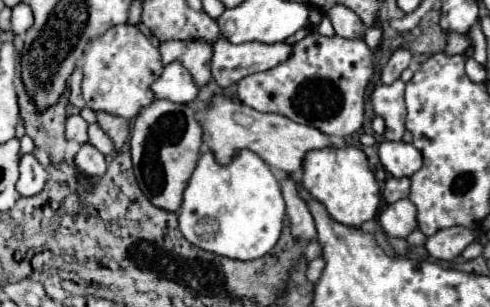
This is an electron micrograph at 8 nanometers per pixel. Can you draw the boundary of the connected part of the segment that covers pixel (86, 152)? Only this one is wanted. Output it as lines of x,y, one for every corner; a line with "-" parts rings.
82,144
76,154
76,166
80,172
90,176
102,176
106,172
106,158
92,144

